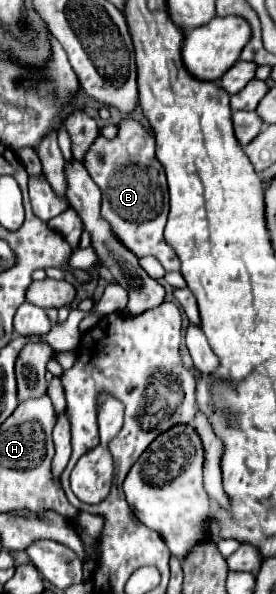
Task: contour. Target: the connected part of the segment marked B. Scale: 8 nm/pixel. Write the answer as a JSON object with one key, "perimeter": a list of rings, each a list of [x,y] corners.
{"perimeter":[[[123,116],[113,140],[103,136],[95,138],[83,156],[83,166],[101,188],[101,216],[109,222],[115,238],[137,258],[155,256],[167,272],[179,270],[179,258],[163,238],[169,214],[169,192],[165,170],[155,156],[153,134],[133,116]]]}

